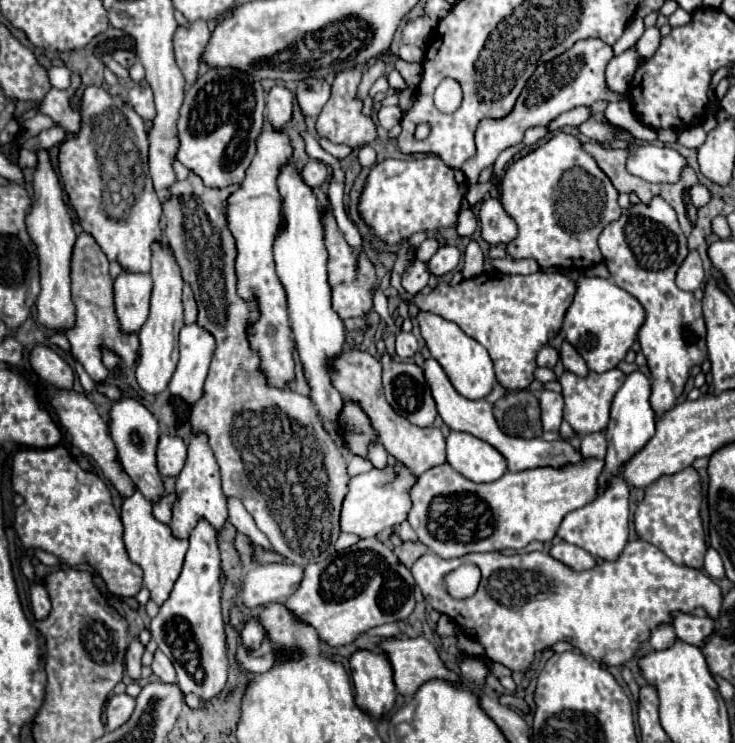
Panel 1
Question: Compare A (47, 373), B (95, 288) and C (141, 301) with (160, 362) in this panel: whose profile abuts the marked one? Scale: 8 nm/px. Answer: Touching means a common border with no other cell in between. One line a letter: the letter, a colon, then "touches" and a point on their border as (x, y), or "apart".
A: apart
B: touches (139, 347)
C: touches (149, 302)

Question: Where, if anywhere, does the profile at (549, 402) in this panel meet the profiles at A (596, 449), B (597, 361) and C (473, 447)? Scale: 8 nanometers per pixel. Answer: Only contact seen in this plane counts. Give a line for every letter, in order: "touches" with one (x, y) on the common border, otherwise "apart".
A: apart
B: apart
C: apart

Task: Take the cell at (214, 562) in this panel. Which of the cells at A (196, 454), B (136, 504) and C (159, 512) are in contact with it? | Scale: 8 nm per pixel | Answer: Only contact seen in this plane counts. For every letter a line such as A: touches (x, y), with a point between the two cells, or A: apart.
A: touches (204, 519)
B: touches (178, 574)
C: apart

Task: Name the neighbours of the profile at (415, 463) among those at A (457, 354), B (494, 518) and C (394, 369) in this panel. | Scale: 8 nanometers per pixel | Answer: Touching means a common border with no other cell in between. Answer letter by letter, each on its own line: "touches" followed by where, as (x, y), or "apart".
A: apart
B: touches (430, 468)
C: touches (392, 406)

